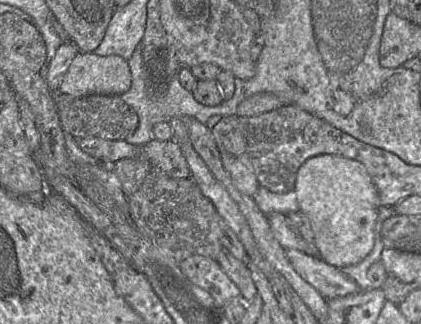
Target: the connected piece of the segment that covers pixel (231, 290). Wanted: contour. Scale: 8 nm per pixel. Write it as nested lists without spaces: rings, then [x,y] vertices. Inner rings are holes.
[[[191,255],[182,260],[178,267],[191,283],[207,292],[219,307],[241,300],[240,289],[217,261],[201,255]]]

